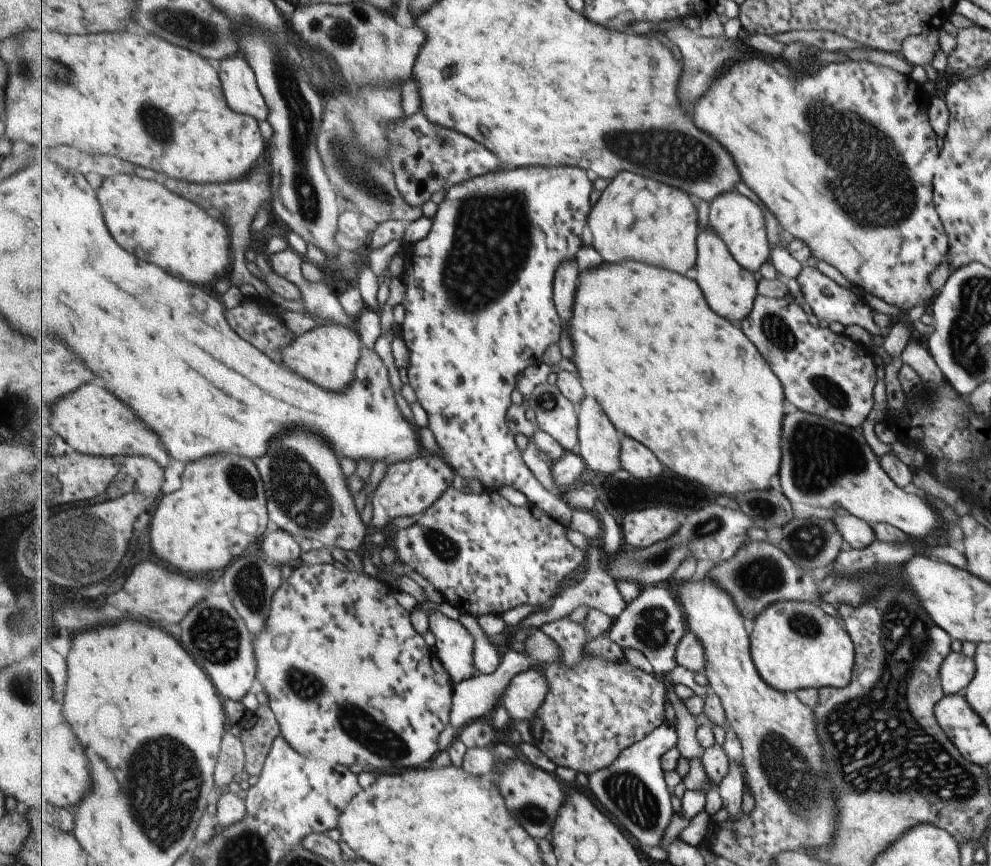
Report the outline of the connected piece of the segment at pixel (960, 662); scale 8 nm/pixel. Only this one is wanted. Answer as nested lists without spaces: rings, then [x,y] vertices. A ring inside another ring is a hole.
[[[950,651],[938,668],[941,690],[945,696],[962,693],[974,675],[973,659],[962,652]]]

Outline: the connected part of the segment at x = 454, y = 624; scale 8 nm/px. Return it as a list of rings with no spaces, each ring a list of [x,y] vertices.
[[[432,610],[428,617],[431,628],[430,631],[436,639],[434,651],[443,661],[443,666],[447,669],[449,676],[451,676],[455,684],[477,677],[480,673],[479,670],[475,668],[475,638],[473,638],[473,634],[465,628],[465,625],[459,618],[452,620],[449,616],[445,616],[443,612],[437,610]]]

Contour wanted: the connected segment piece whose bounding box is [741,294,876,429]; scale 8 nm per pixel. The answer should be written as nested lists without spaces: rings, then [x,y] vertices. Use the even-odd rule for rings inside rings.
[[[758,294],[755,299],[754,310],[741,322],[743,330],[755,344],[759,344],[759,350],[767,360],[771,360],[771,368],[779,374],[783,380],[783,386],[787,388],[787,400],[791,400],[799,410],[817,415],[851,428],[859,428],[873,406],[872,390],[875,384],[875,365],[873,357],[865,354],[861,344],[851,342],[843,333],[835,334],[827,330],[827,326],[811,326],[799,304],[790,294],[785,298],[767,298]]]

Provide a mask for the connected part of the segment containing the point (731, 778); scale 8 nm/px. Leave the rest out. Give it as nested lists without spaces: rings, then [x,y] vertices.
[[[731,762],[729,774],[723,778],[721,786],[718,786],[723,806],[729,810],[729,816],[733,820],[739,820],[743,814],[741,804],[743,804],[743,794],[745,794],[745,774],[739,763]]]

